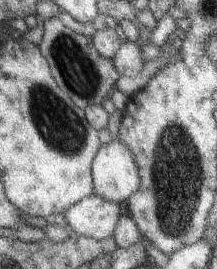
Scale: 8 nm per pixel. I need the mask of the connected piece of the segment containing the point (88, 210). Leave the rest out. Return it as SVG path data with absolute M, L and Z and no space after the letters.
M96 193L85 197L64 214L73 233L99 240L114 234L122 216L119 203L107 201Z

